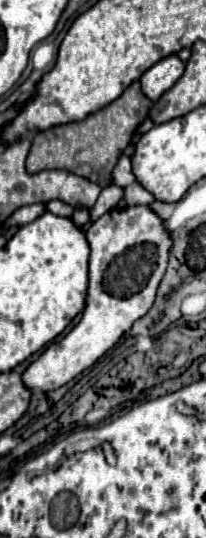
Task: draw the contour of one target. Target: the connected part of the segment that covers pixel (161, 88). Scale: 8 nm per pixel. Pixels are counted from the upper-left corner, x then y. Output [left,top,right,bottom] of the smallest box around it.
[140,54,184,102]

